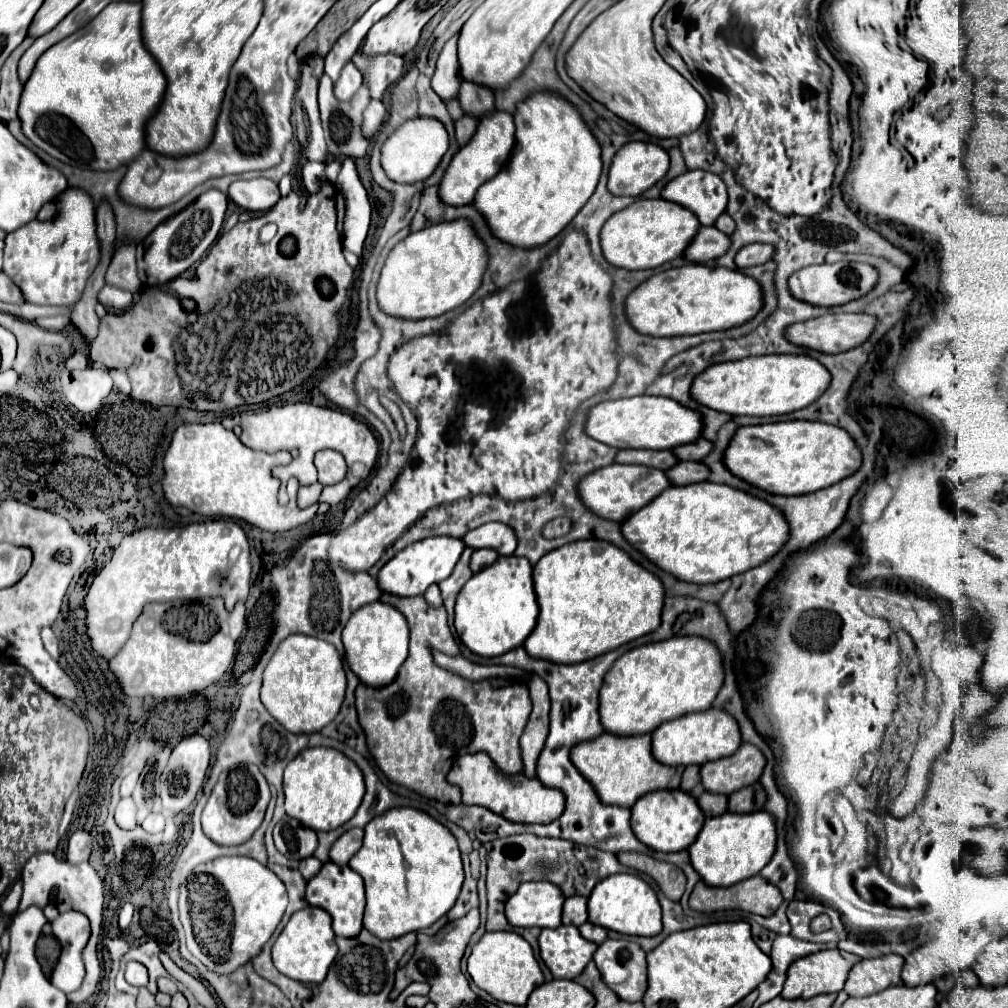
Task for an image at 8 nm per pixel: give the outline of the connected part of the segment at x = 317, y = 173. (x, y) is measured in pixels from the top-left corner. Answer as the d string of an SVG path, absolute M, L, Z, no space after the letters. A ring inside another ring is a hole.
M307 162L303 166L303 184L305 184L307 192L319 190L319 184L325 180L323 168L325 168L325 164L321 164L321 162Z

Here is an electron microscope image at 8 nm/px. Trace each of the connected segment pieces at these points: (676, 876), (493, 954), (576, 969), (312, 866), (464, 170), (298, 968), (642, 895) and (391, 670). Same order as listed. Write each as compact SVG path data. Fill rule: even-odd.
M621 852L617 854L617 860L629 868L649 874L661 886L667 898L681 900L687 878L679 866L671 866L669 862L661 862L651 858L649 854L637 854L637 852Z
M485 932L483 938L473 946L473 952L467 960L467 972L473 982L495 1000L519 1006L527 1004L529 994L545 982L531 944L517 932Z
M577 926L545 928L539 936L541 958L555 978L573 980L593 960L597 944L585 940Z
M309 856L309 858L301 860L301 864L299 864L299 872L303 874L305 880L309 880L309 878L313 878L313 876L321 870L321 866L323 866L323 864L321 864L315 856Z
M495 110L491 114L485 114L479 120L477 126L477 134L473 134L471 142L467 146L463 146L451 160L441 186L439 186L439 194L441 200L451 204L451 206L463 206L473 202L477 188L487 182L489 178L493 178L507 162L513 146L515 146L515 126L513 126L513 116L509 112L501 112Z
M307 906L299 912L295 912L273 944L273 964L275 964L275 968L281 974L285 974L293 980L299 980L299 982L315 980L315 982L309 982L309 984L321 984L323 978L327 976L329 966L333 964L333 960L337 956L335 932L333 932L331 924L333 922L331 922L329 914L321 908Z
M613 874L601 880L589 896L589 922L629 936L655 936L661 932L661 904L655 890L635 874Z
M377 600L361 606L351 614L343 630L343 644L345 644L345 658L351 670L359 676L359 680L369 686L383 686L395 678L399 666L407 658L409 624L395 606Z

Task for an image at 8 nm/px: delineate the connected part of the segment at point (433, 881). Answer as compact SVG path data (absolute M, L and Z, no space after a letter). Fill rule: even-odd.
M393 808L365 826L361 850L349 866L363 878L367 906L363 926L381 940L429 928L459 898L465 872L455 836L441 822L417 808Z

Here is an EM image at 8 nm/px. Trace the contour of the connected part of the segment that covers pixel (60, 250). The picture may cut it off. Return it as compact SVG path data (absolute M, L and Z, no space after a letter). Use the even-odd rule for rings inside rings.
M67 188L57 198L57 216L47 224L33 220L19 230L7 234L5 238L5 258L3 258L3 272L21 288L27 302L33 304L53 304L53 306L71 306L75 304L83 290L85 282L93 274L95 266L101 260L101 242L97 238L97 224L95 224L95 206L93 198L85 190Z

